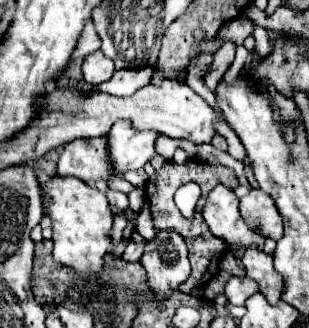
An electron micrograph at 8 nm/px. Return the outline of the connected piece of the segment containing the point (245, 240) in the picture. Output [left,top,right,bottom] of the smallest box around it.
[203,185,265,249]

